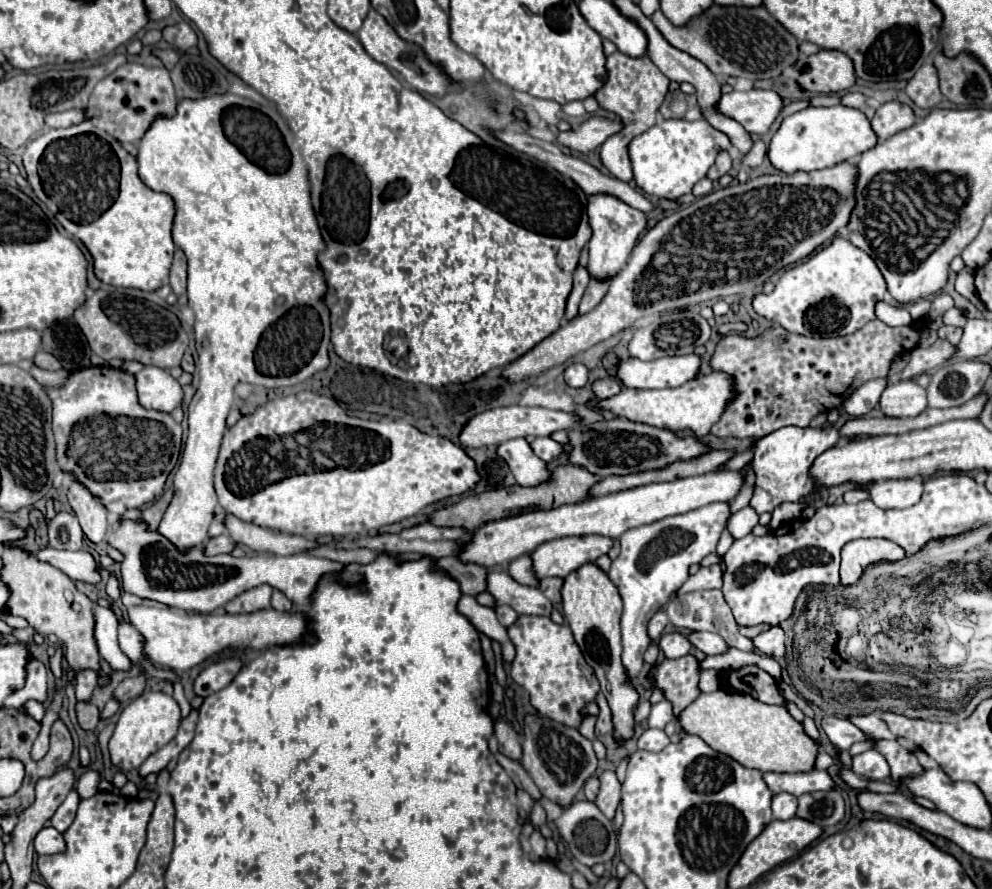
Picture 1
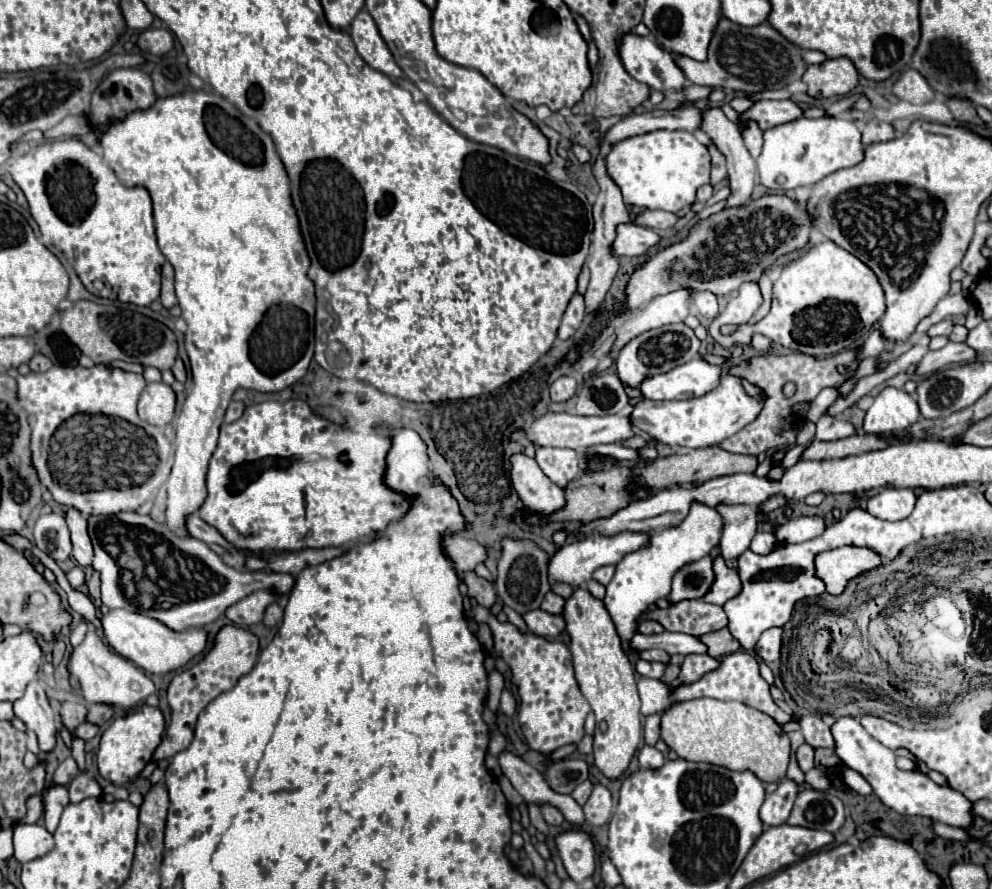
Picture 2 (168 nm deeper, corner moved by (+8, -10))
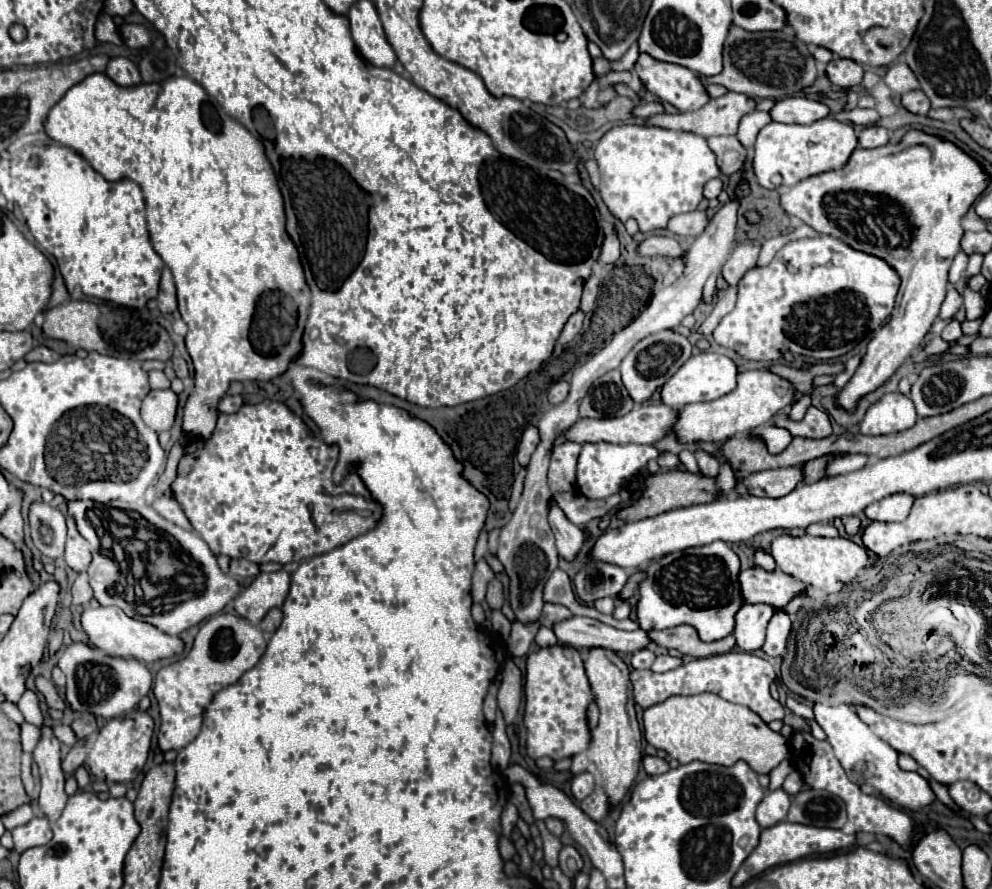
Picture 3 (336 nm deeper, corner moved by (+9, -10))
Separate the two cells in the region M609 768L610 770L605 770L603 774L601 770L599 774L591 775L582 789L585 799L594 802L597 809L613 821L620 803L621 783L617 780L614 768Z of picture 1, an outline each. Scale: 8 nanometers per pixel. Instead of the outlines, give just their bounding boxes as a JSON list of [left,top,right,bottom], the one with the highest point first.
[[594,767,621,820],[582,774,600,802]]

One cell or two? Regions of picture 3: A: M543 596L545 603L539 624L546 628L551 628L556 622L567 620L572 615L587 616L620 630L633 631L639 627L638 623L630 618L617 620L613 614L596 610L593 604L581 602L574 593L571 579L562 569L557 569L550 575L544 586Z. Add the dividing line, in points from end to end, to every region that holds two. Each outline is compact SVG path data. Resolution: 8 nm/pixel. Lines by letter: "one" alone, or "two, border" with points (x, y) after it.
A: two, border (545, 602), (561, 603), (573, 614)

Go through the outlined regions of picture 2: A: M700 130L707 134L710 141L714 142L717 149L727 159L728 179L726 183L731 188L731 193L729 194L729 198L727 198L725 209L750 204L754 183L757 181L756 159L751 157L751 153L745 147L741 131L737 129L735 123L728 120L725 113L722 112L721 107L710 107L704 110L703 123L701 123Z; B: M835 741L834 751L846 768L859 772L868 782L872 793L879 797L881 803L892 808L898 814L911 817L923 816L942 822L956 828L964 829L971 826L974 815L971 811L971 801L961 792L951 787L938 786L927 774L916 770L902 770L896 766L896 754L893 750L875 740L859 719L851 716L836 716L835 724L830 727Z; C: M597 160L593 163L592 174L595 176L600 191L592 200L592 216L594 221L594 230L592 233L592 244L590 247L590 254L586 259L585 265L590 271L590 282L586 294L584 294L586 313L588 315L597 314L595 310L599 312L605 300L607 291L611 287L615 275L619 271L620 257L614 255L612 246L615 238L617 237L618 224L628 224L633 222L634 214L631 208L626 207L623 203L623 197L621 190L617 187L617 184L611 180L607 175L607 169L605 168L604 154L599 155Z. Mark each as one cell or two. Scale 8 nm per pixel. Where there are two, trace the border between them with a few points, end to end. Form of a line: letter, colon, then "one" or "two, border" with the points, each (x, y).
A: one
B: one
C: one

